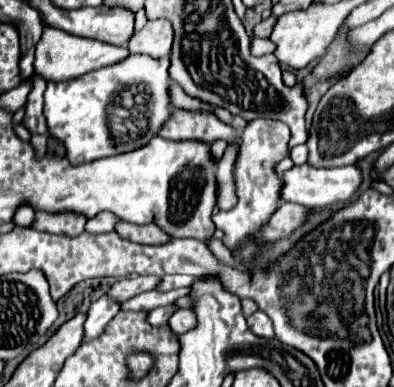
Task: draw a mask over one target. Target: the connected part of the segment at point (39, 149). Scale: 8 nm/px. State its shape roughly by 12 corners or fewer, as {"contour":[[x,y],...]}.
{"contour":[[33,134],[30,142],[36,158],[47,152],[47,137]]}

